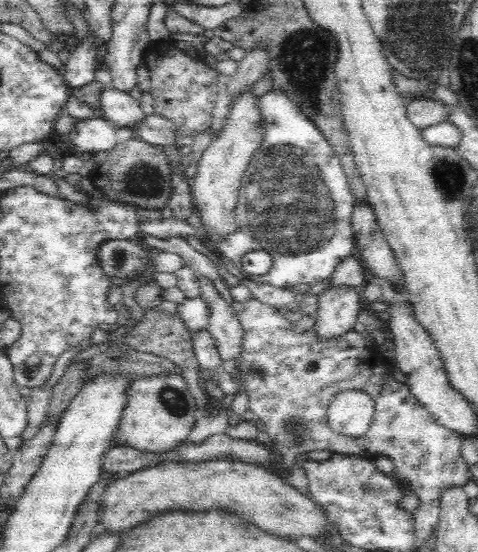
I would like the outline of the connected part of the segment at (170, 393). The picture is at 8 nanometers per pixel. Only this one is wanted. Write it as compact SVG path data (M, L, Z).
M182 373L138 375L126 384L126 403L115 433L120 446L166 451L187 441L198 415L194 396L187 390Z

